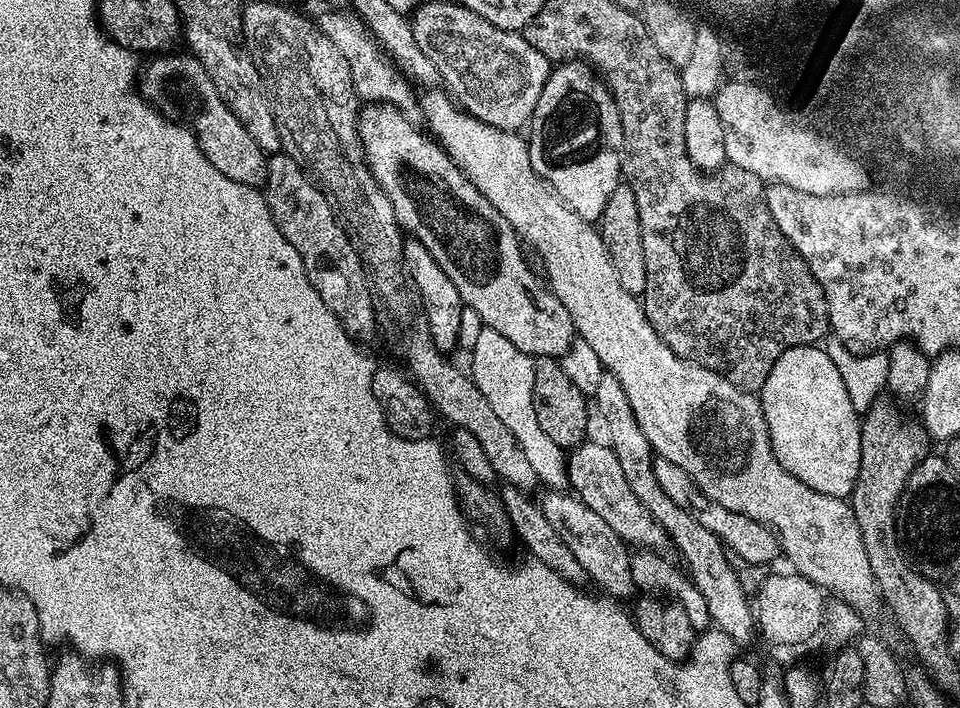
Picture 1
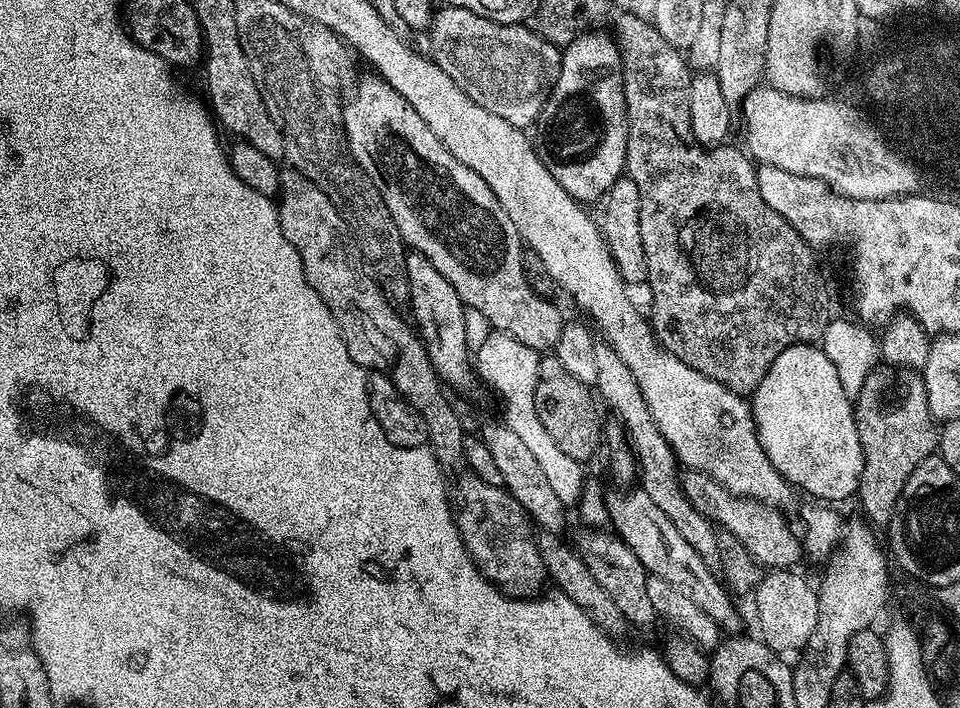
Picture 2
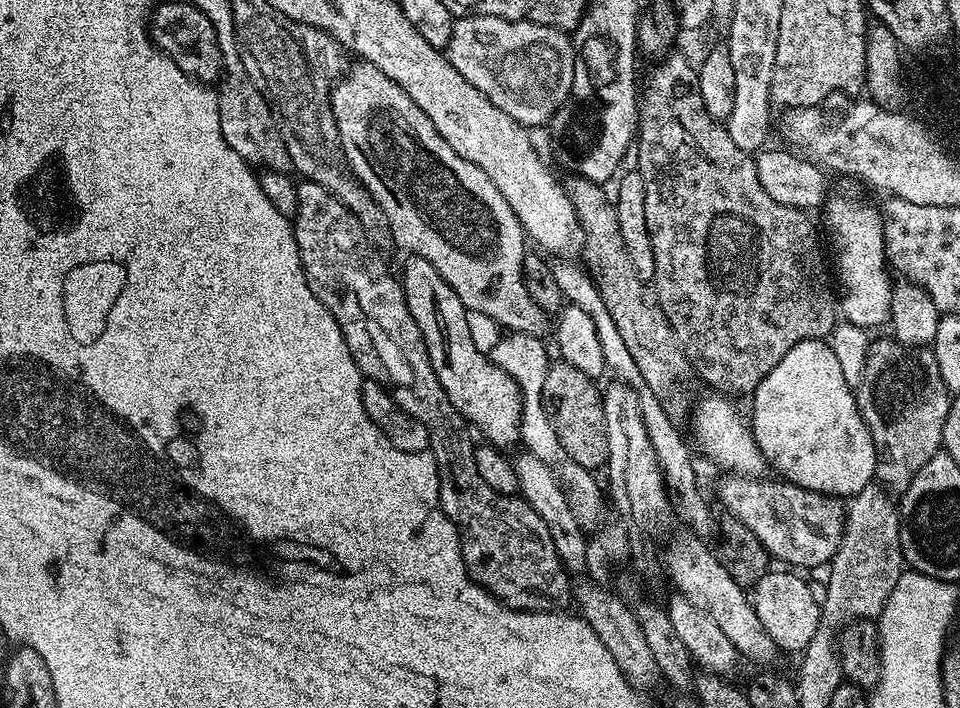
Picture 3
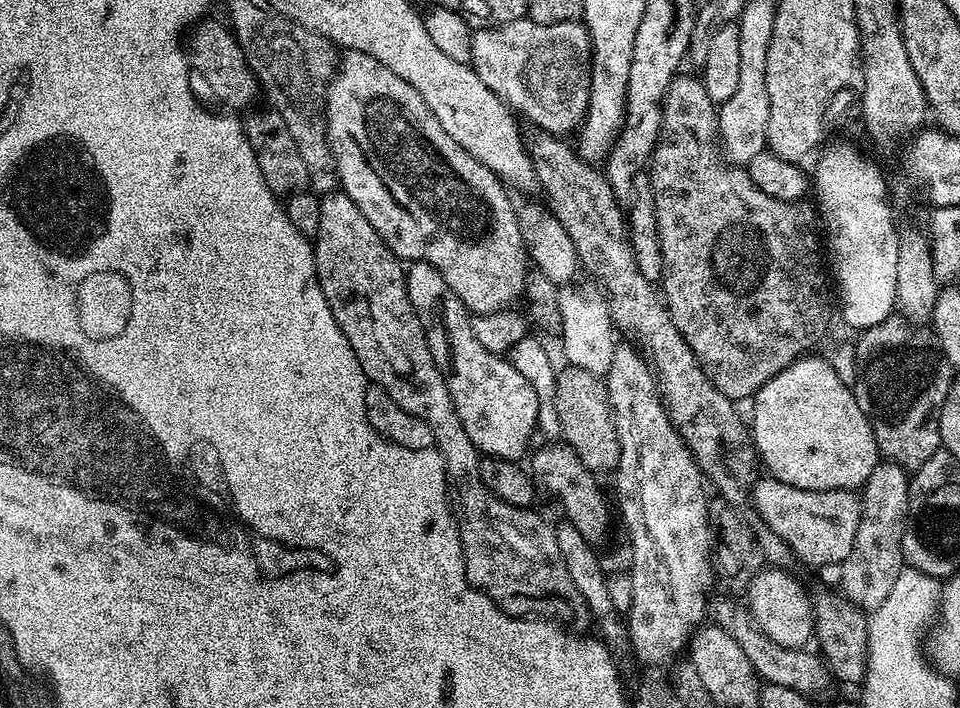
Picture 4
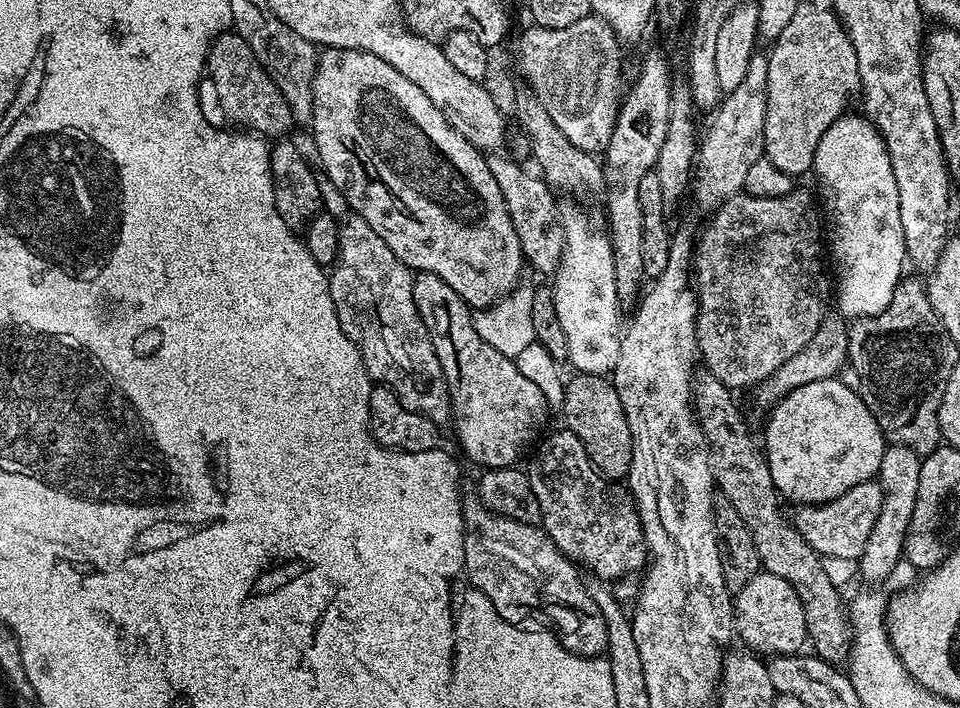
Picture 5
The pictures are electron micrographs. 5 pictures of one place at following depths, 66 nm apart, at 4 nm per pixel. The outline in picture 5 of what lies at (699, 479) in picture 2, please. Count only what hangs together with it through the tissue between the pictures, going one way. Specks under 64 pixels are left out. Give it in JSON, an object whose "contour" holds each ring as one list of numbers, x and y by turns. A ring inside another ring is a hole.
{"contour":[[870,479,858,486,850,486,850,490,825,504,806,504,797,507,794,523,802,538,821,557,854,558,859,561,866,546,866,538,870,538,870,530,874,530,874,522,878,522,883,501,883,489,875,479]]}

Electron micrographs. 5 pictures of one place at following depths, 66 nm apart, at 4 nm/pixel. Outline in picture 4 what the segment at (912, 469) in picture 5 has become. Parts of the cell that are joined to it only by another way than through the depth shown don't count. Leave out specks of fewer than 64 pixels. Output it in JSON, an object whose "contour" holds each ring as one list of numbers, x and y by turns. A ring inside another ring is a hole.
{"contour":[[880,462,862,486,858,534,854,538,852,552,843,562,842,582,838,586,845,599,861,610,871,610,886,602,886,594,890,594,898,574,906,566,902,534,910,528,909,483,909,473,901,464]]}

